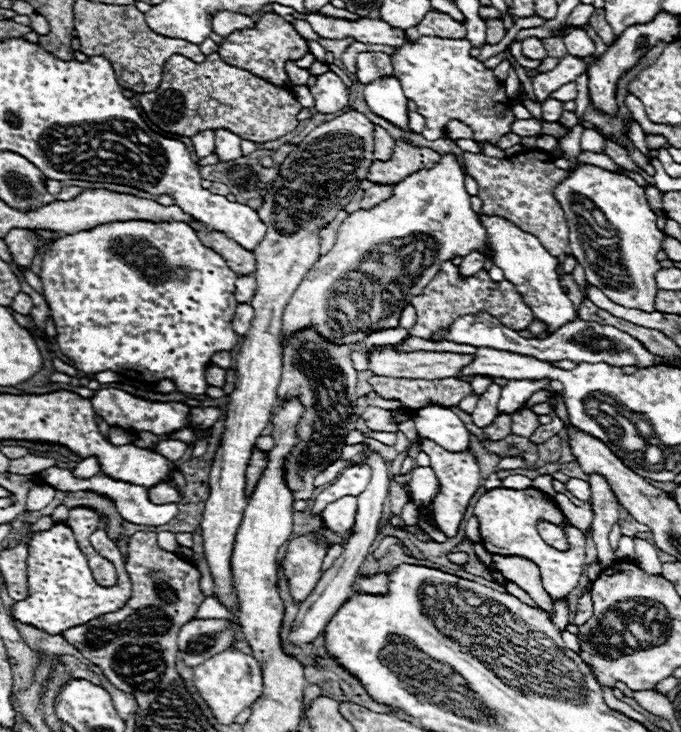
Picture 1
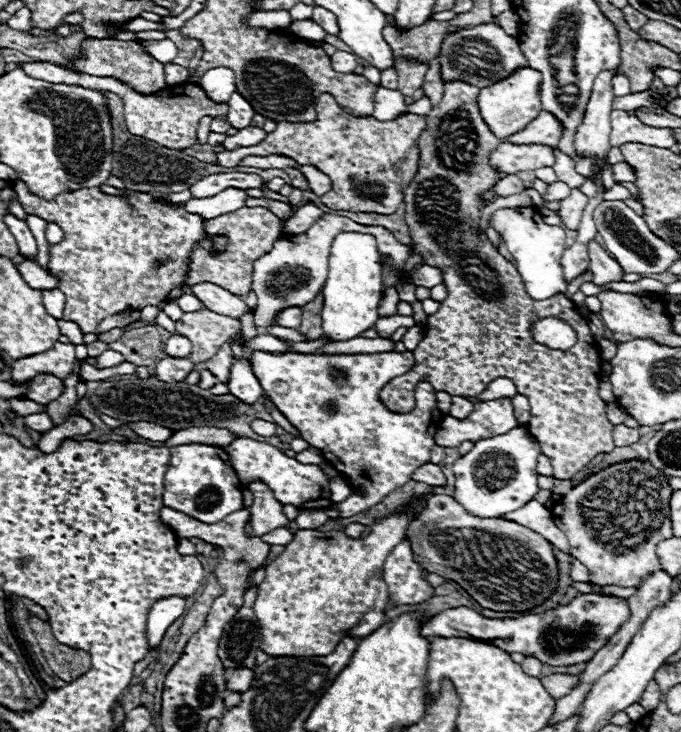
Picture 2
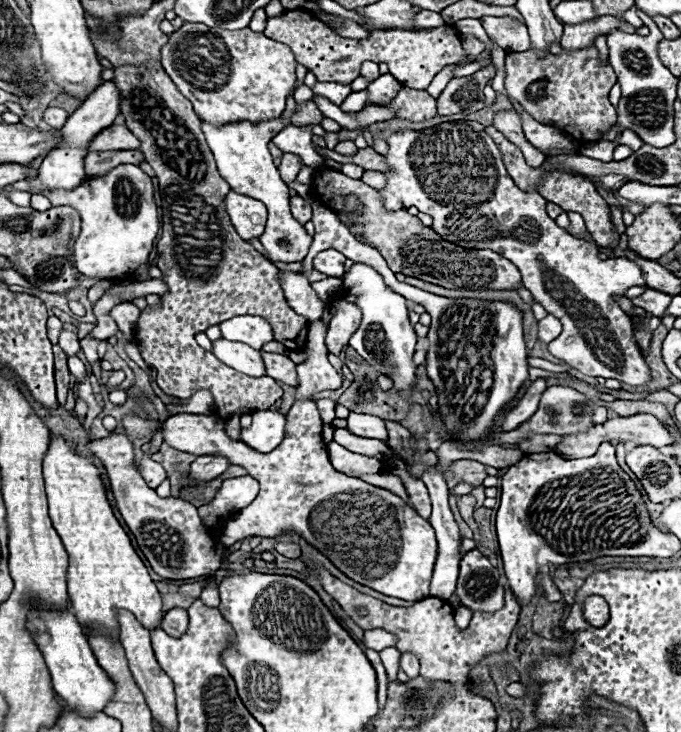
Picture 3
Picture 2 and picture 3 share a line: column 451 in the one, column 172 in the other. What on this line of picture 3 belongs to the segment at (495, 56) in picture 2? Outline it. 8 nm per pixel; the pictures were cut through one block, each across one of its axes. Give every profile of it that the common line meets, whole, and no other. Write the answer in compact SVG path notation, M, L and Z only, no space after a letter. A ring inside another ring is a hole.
M184 24L180 30L172 32L168 42L162 46L162 66L178 90L194 104L200 120L212 126L226 126L234 122L252 122L280 118L286 108L286 96L294 92L296 82L296 58L290 46L266 38L262 32L244 30L222 30L208 28L206 24ZM204 36L210 36L210 46L198 44Z

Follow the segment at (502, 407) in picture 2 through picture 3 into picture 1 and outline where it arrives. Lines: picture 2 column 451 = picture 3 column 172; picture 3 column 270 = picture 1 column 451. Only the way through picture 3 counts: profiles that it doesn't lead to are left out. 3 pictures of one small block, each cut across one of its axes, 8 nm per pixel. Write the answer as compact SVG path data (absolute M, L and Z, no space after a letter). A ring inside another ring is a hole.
M426 438L422 440L422 450L430 456L430 462L432 462L432 470L436 474L436 480L438 480L438 496L434 498L432 502L432 512L434 512L434 520L436 520L436 526L448 536L456 536L458 532L458 526L460 526L460 520L466 512L466 506L470 502L470 498L474 496L474 492L480 488L480 466L478 466L478 456L474 454L472 448L466 448L462 452L450 452L450 450L444 450L442 446L436 446L434 442L428 442Z

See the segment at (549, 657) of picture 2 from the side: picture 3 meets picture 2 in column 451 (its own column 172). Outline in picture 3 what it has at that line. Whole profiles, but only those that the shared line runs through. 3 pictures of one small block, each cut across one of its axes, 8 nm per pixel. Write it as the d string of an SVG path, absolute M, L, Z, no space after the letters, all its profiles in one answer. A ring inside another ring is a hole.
M172 608L166 612L164 620L162 620L162 630L174 638L186 634L188 630L188 612L182 608Z

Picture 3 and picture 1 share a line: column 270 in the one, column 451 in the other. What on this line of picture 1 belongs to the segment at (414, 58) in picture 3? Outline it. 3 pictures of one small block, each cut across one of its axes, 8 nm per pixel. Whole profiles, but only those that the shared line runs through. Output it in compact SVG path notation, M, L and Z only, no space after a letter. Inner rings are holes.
M430 10L420 24L416 24L414 28L408 28L406 38L418 40L420 36L440 36L440 38L452 38L452 40L460 40L466 36L464 32L464 24L452 20L448 14L436 10Z

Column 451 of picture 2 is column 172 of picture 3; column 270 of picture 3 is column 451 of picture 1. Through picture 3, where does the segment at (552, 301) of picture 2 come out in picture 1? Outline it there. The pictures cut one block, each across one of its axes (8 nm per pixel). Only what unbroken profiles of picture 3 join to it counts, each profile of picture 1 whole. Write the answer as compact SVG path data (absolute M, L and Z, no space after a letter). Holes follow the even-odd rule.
M444 262L444 266L440 266L440 272L422 290L422 294L412 298L412 306L416 308L418 318L416 318L416 324L410 328L410 334L424 340L432 340L432 334L438 332L438 328L448 328L458 316L476 314L476 312L488 312L494 318L498 318L504 326L516 332L526 330L526 326L534 320L532 310L528 310L528 306L522 302L520 294L508 280L492 282L486 270L480 270L472 278L460 280L458 270L452 262ZM374 376L370 378L374 392L382 398L400 400L404 410L418 410L420 406L438 404L438 406L456 406L462 398L466 398L472 388L460 378L444 378L442 380L400 380Z

